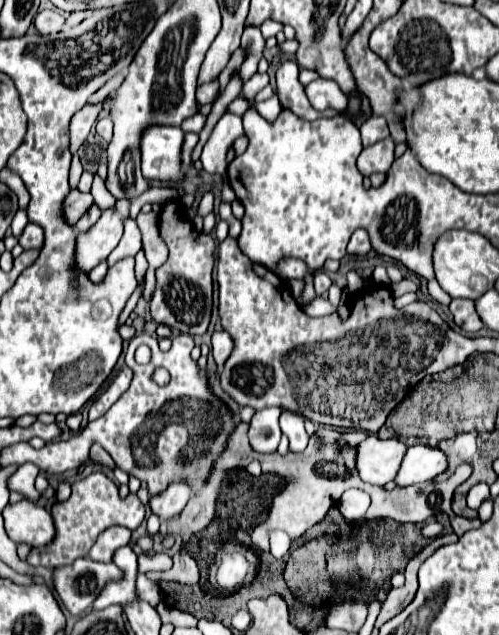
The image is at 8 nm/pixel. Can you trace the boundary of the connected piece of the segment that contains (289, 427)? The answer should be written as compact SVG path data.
M282 409L280 429L290 439L290 451L298 453L298 451L306 449L308 433L304 429L304 417L302 415L298 415L294 411L288 411L288 409Z

